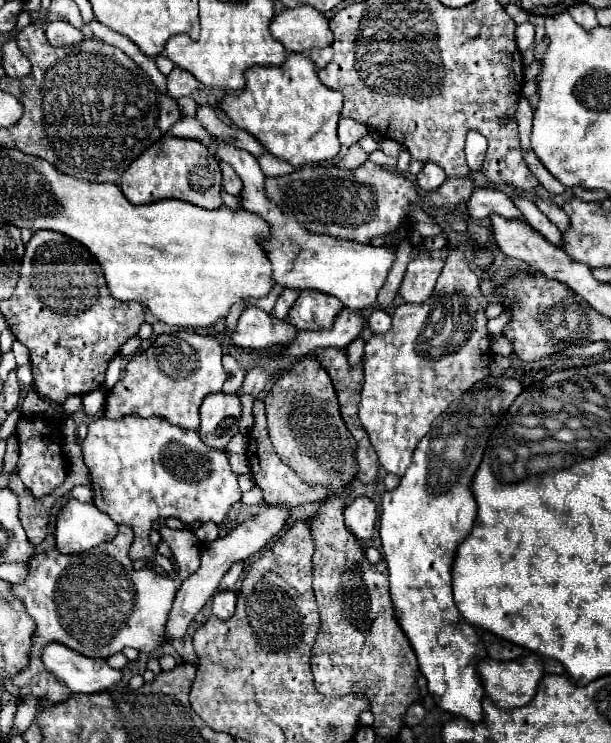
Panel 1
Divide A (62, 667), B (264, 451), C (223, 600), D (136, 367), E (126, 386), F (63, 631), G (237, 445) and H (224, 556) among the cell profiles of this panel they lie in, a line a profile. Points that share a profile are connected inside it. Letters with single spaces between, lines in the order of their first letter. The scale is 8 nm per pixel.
A
B
C
D E
F
G
H

